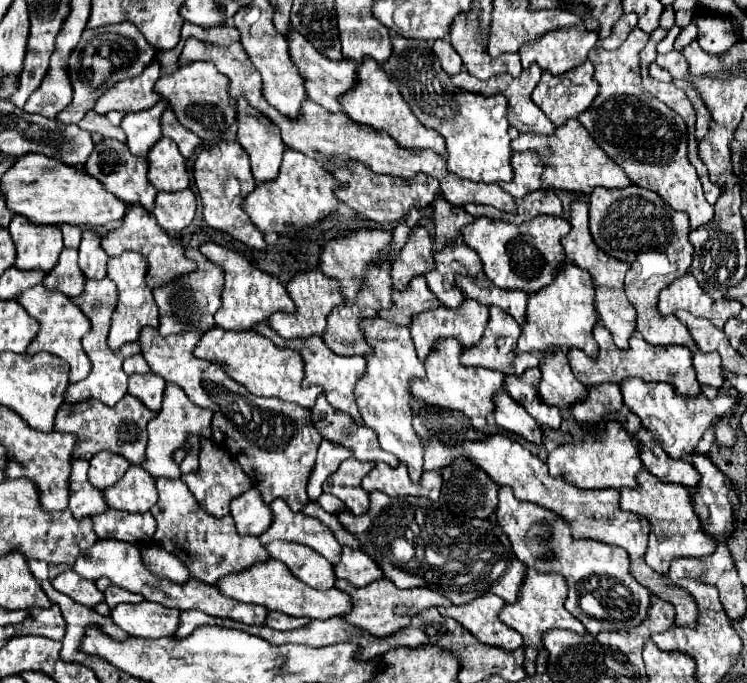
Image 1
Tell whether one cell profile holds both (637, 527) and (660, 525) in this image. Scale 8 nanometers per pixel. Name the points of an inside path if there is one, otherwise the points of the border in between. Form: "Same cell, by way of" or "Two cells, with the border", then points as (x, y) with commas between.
Two cells, with the border (618, 489), (620, 507), (625, 512), (638, 514), (649, 521), (650, 532), (648, 535), (648, 548), (644, 555), (645, 562), (655, 572), (667, 577)

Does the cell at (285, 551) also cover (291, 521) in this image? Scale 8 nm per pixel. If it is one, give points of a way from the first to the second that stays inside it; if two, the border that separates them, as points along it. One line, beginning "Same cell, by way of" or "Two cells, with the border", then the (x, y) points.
Two cells, with the border (265, 547), (267, 544), (277, 540), (304, 544), (334, 565)

